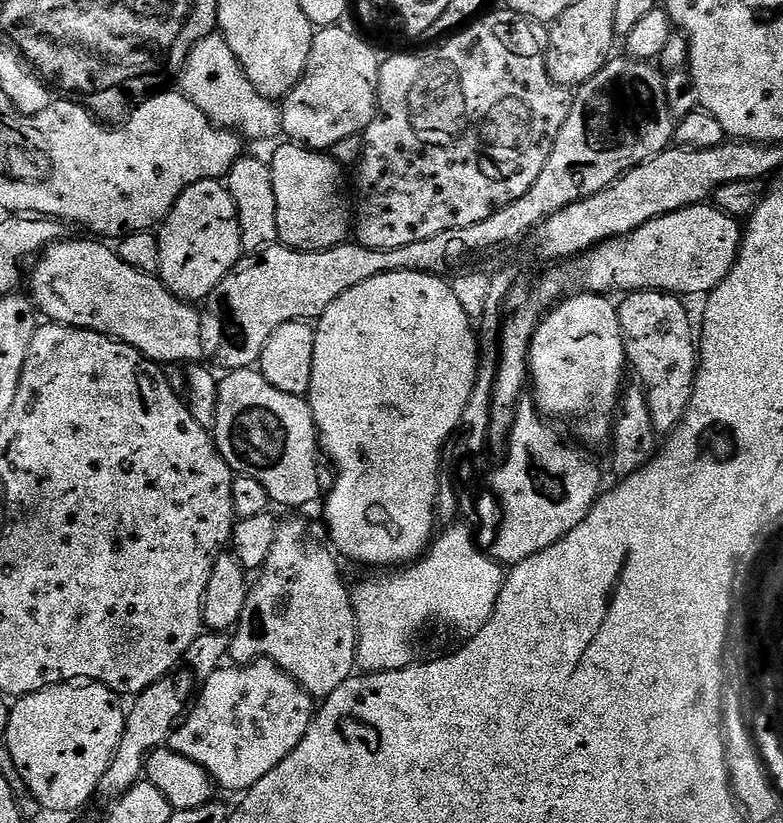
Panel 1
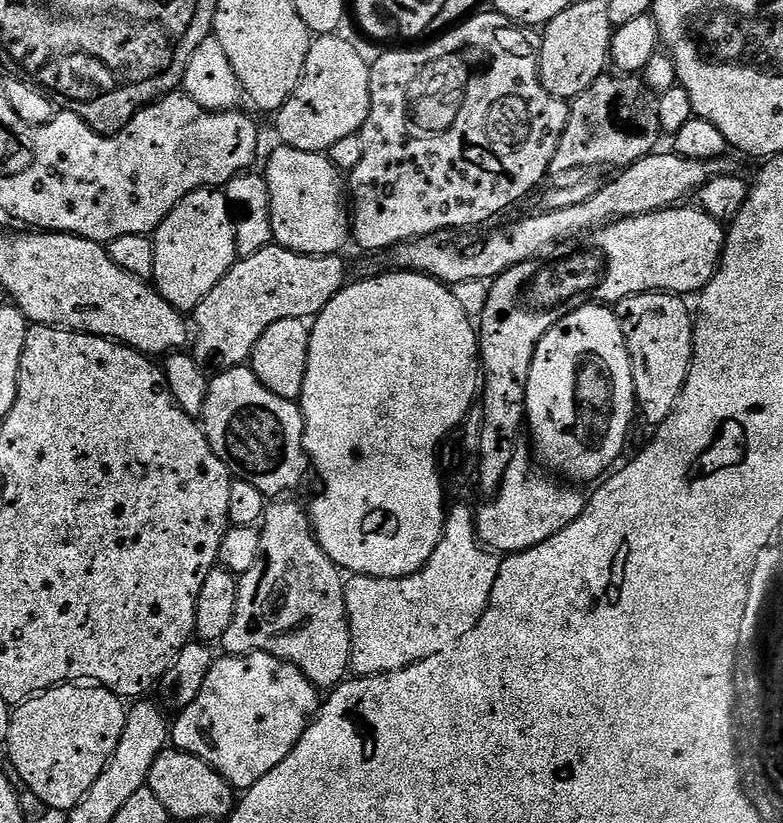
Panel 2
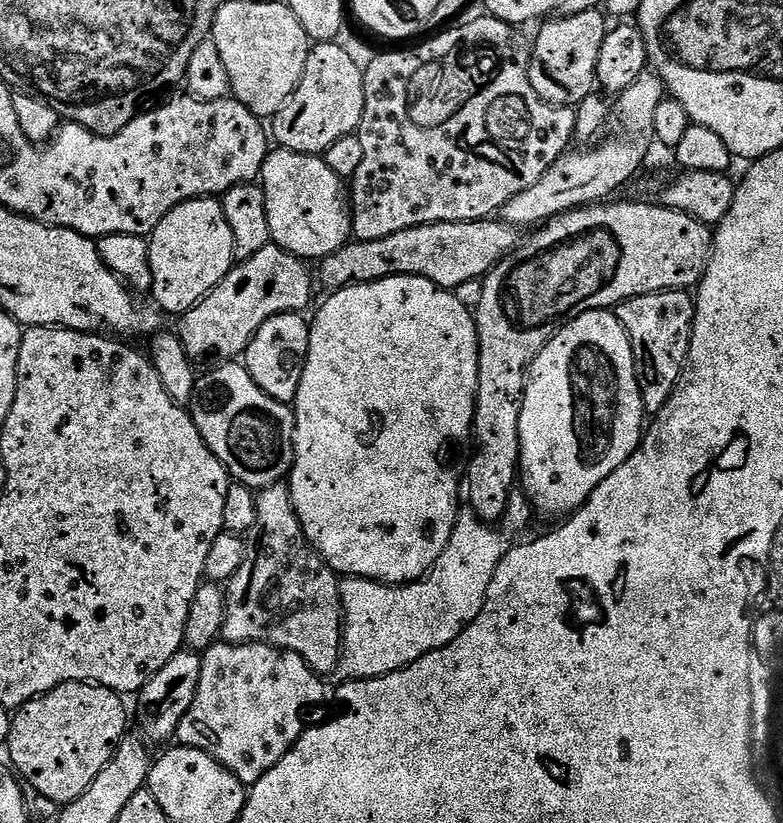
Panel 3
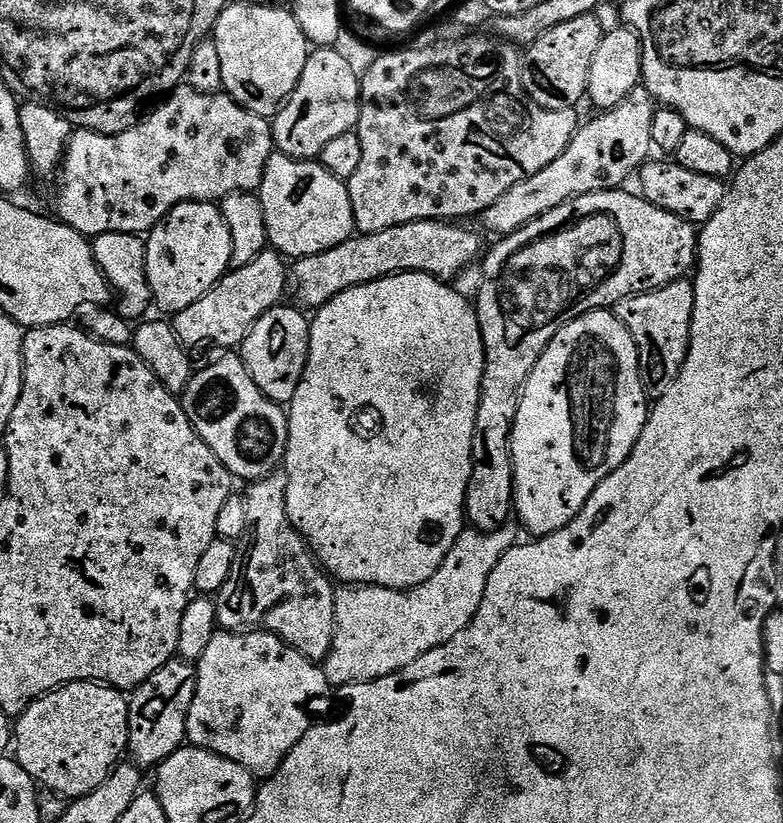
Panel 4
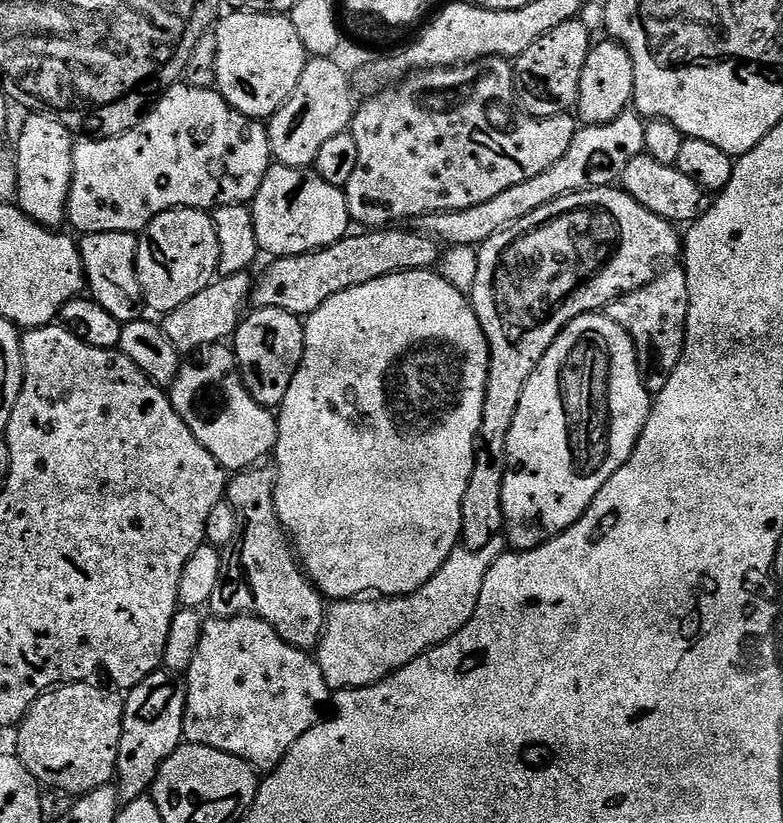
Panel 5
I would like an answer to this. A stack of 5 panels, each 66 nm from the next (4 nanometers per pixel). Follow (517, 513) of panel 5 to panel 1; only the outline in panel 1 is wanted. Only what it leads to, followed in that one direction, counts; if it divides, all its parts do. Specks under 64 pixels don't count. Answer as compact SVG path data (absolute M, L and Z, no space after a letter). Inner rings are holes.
M578 292L561 300L541 319L536 333L532 335L532 349L528 352L530 388L536 391L536 407L553 421L569 420L572 432L577 436L575 439L584 446L609 443L625 383L626 357L620 313L617 305L608 300L611 299L607 295L595 292Z

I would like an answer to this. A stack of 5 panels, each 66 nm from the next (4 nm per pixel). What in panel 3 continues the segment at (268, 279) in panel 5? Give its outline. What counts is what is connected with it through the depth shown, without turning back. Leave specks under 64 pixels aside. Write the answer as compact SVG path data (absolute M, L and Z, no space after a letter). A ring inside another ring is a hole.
M502 218L414 226L410 230L398 230L398 234L390 234L390 238L356 240L345 244L319 261L318 280L328 290L335 290L348 288L351 284L378 282L391 276L417 276L434 282L440 288L454 290L462 286L462 282L487 276L499 260L513 255L521 243L520 236L521 233Z

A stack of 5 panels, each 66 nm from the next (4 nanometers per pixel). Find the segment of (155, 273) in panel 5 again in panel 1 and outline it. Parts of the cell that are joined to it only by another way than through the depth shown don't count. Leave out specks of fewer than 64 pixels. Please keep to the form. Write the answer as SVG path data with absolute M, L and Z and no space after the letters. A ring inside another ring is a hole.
M220 180L194 182L194 186L187 188L178 198L178 202L174 202L172 211L159 225L158 239L160 241L160 271L158 273L160 281L179 300L185 302L207 300L209 294L227 278L228 273L233 271L242 260L238 210L234 206L234 198L230 198L227 183Z

